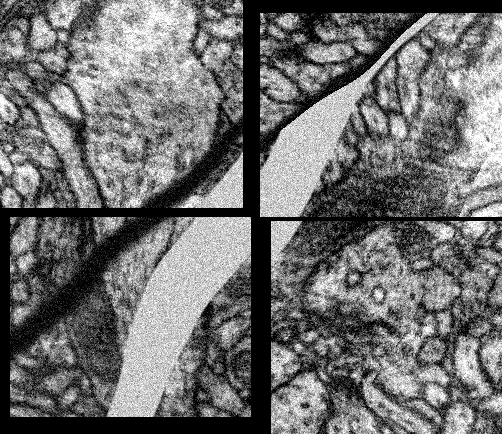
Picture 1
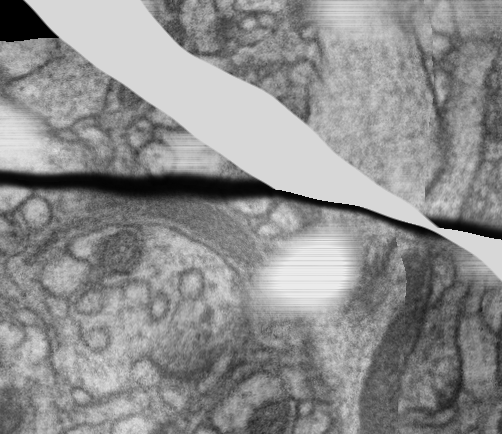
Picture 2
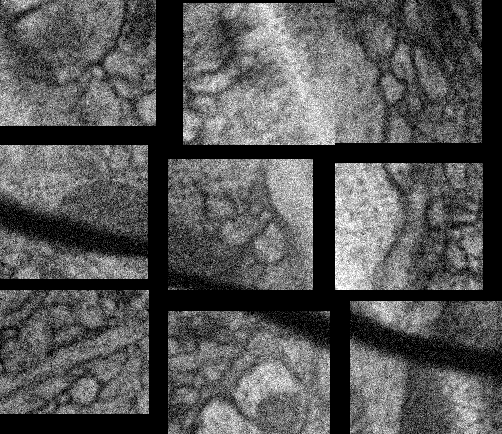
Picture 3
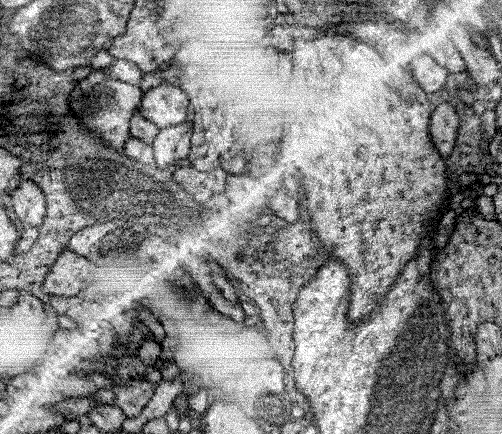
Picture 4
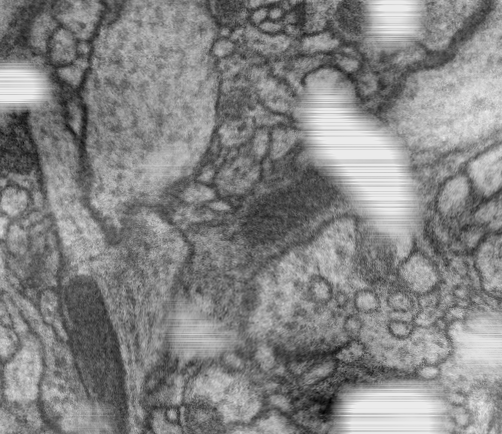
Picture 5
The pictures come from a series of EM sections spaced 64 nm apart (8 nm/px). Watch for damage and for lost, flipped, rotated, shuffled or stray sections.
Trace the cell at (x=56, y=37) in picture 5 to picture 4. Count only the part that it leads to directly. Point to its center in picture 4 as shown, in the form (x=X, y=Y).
(x=443, y=51)

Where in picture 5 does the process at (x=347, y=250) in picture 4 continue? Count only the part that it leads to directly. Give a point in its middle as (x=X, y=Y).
(x=154, y=112)

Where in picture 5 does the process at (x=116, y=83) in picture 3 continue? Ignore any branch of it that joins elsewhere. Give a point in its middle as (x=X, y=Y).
(x=341, y=61)

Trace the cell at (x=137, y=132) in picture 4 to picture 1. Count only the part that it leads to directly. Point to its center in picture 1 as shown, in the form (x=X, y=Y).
(x=387, y=96)

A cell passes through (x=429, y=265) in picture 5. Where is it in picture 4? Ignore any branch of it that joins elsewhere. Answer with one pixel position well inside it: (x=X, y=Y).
(x=69, y=274)

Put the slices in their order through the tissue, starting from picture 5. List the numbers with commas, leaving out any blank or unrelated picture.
5, 2, 1, 3, 4

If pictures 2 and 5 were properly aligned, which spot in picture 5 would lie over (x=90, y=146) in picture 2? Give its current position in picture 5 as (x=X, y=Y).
(x=406, y=72)

